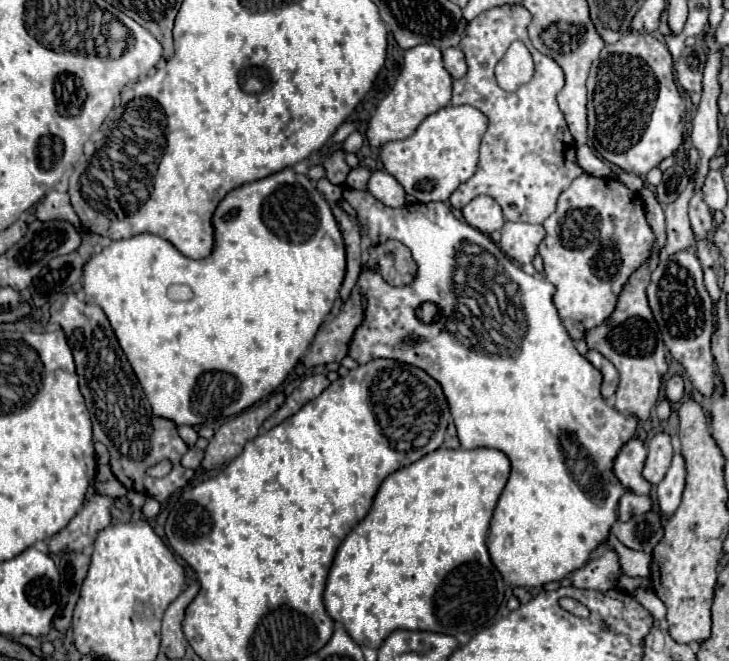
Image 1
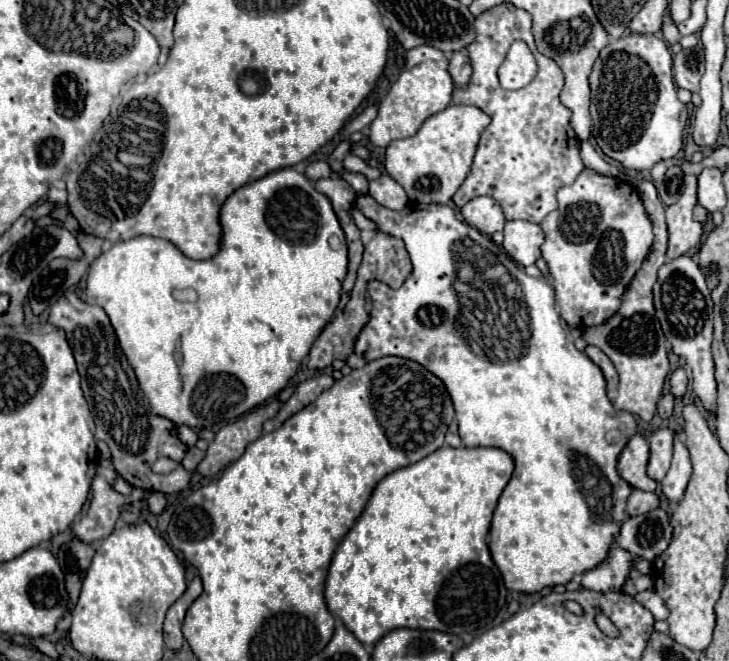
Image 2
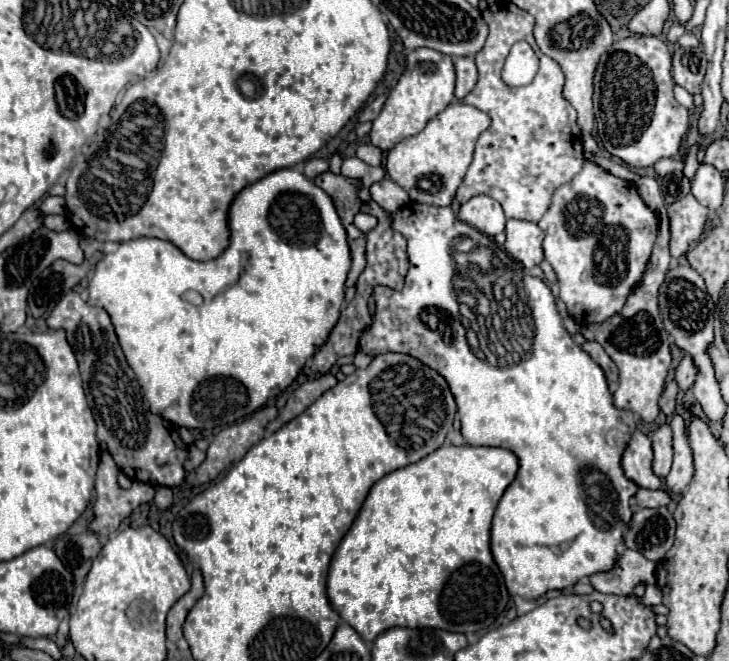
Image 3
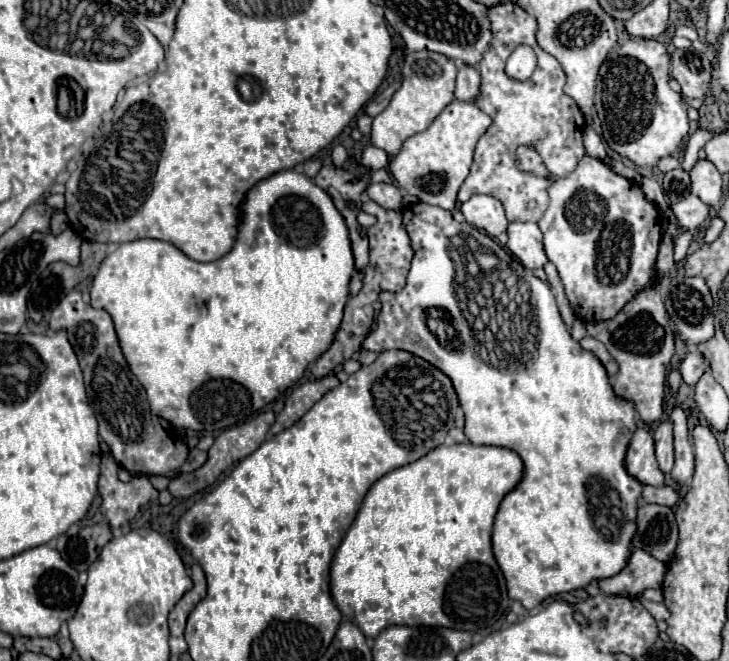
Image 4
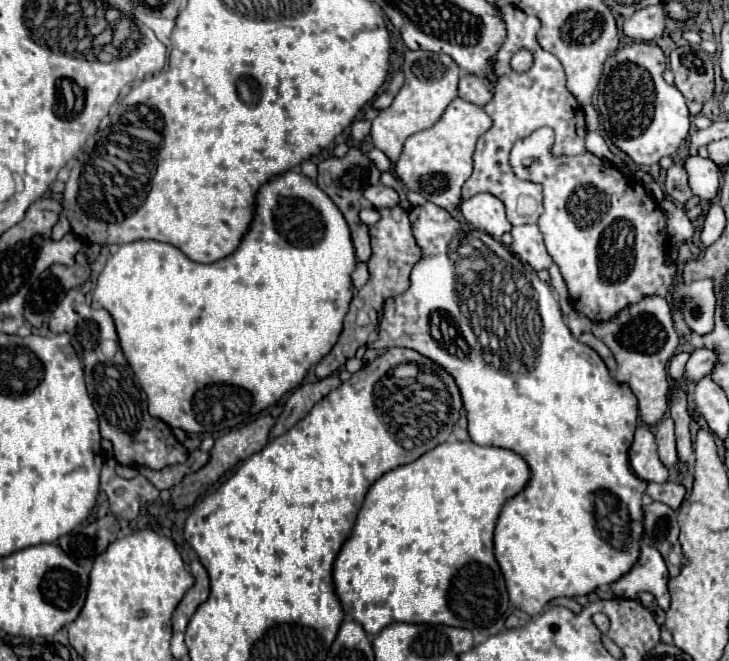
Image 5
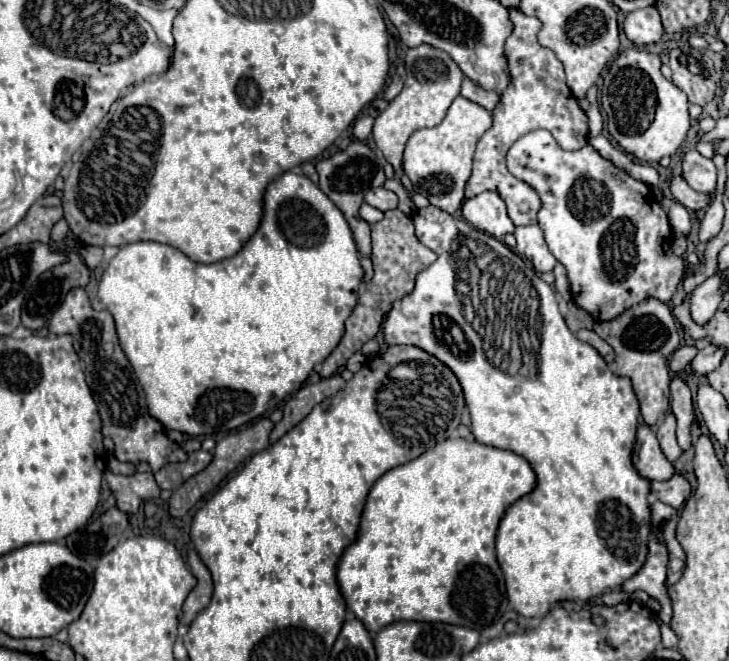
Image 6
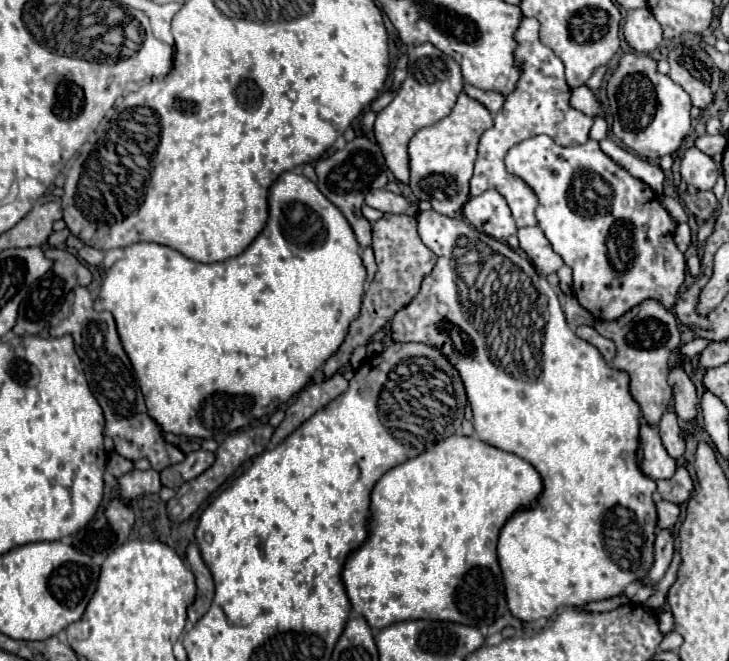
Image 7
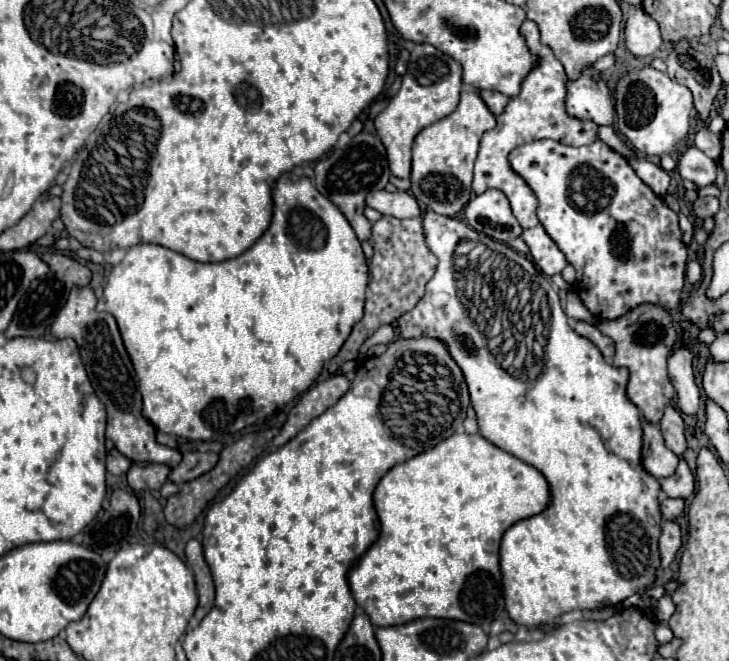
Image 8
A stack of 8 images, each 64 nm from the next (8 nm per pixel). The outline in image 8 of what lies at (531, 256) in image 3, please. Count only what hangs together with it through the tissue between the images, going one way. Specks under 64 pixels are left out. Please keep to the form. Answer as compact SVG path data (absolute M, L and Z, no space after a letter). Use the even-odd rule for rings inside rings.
M534 226L522 232L522 240L530 248L530 256L534 264L548 276L560 274L564 266L568 264L564 254L556 248L556 244L550 240L550 236L544 232L542 226Z

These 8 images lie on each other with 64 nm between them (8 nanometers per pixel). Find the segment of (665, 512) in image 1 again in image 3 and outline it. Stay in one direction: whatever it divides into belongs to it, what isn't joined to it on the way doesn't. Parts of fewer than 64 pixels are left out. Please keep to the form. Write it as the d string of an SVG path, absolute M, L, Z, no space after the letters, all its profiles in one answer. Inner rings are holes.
M674 414L670 426L674 430L674 464L670 474L664 478L664 482L666 482L666 492L674 496L674 494L682 494L688 482L692 480L694 462L692 462L692 450L684 432L684 420L678 414Z

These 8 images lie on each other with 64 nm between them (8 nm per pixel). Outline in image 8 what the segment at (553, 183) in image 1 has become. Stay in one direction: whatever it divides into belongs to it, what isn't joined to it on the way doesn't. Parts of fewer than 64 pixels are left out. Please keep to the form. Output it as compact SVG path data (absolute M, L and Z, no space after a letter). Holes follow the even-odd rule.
M526 20L522 24L522 36L526 40L526 46L530 48L530 52L538 58L536 66L528 72L528 76L522 82L522 90L516 98L510 98L508 106L504 108L504 112L496 118L496 128L484 132L482 140L480 140L480 150L478 150L478 158L474 164L474 182L472 182L472 190L474 194L482 194L488 188L498 188L506 194L506 198L510 200L512 212L516 216L516 220L520 222L522 228L532 228L538 226L540 220L536 216L536 208L538 208L538 200L534 196L534 192L526 186L526 182L512 172L512 168L508 168L508 154L520 146L520 144L528 144L540 138L552 138L556 142L562 144L570 144L570 146L584 146L596 140L596 124L594 122L584 122L578 120L570 114L566 114L564 108L564 98L566 98L566 74L562 64L554 58L552 50L548 46L544 46L540 42L540 34L538 34L538 26L532 20Z

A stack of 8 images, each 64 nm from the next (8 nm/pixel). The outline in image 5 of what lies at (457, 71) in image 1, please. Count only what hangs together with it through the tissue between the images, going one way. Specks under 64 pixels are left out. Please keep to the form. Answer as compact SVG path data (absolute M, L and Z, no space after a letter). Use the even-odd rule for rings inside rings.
M462 72L462 74L460 74L458 96L460 96L462 100L468 100L468 102L478 104L478 106L484 106L484 104L492 98L486 80L480 78L480 76L468 74L468 72Z

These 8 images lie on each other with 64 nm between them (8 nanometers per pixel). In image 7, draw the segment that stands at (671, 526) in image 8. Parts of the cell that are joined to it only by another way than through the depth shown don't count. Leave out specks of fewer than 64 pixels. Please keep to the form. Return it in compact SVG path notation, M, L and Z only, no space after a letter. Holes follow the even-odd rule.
M660 530L654 540L654 564L646 574L646 580L642 580L646 586L656 586L662 580L664 572L670 566L672 554L674 554L674 536L668 530Z

